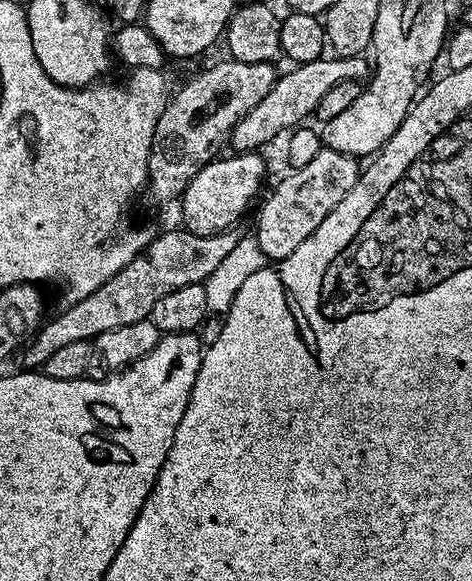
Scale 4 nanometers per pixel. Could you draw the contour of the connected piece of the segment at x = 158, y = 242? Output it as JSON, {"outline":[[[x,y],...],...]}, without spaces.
{"outline":[[[186,228],[178,229],[167,230],[164,234],[156,233],[147,247],[133,260],[129,260],[129,264],[125,264],[125,268],[121,268],[121,272],[117,272],[117,276],[105,280],[105,284],[101,284],[101,288],[97,288],[97,292],[70,303],[66,307],[68,310],[63,311],[52,322],[44,321],[39,329],[34,331],[35,343],[31,347],[28,345],[22,351],[22,354],[24,353],[23,362],[27,365],[24,367],[41,368],[45,364],[45,360],[49,360],[49,356],[54,356],[64,344],[77,344],[77,340],[90,342],[91,339],[101,336],[101,332],[109,332],[109,328],[122,328],[124,324],[137,324],[137,320],[150,318],[153,308],[156,306],[157,300],[161,300],[161,296],[165,296],[177,288],[185,288],[185,284],[204,282],[220,266],[224,256],[232,251],[241,236],[240,231],[235,228],[213,236],[197,236]]]}

